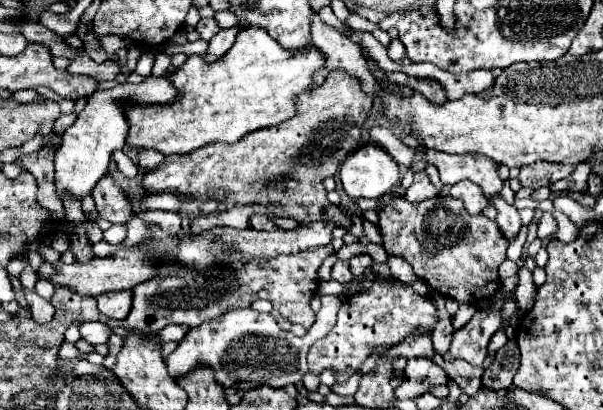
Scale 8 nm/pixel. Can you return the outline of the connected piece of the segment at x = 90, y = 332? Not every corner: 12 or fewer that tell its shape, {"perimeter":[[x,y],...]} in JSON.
{"perimeter":[[100,321],[80,325],[80,335],[88,343],[106,343],[110,327]]}

